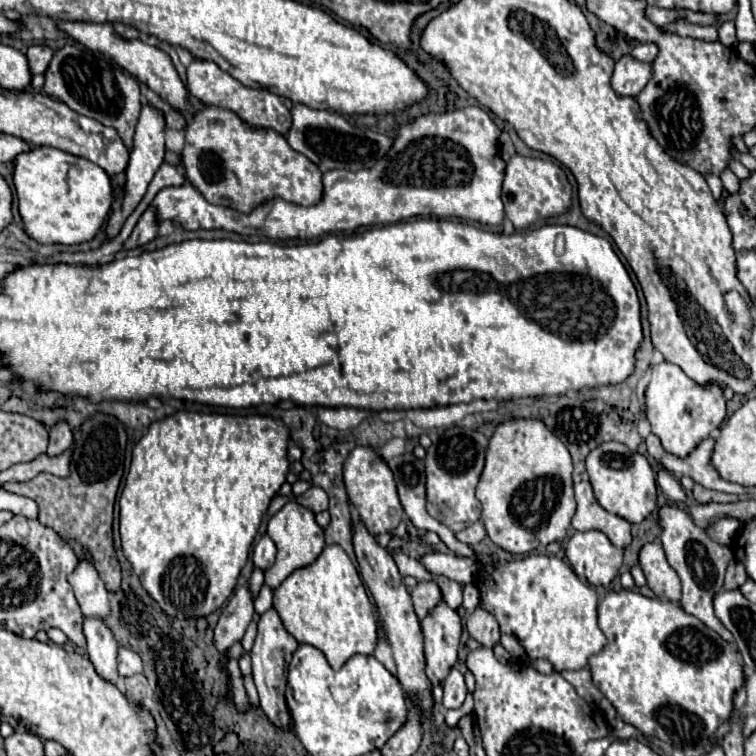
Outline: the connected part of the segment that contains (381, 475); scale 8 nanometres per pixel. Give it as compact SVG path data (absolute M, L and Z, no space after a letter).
M356 447L348 455L344 463L344 485L346 485L348 497L352 505L356 507L362 523L372 535L380 535L380 533L386 533L398 527L398 523L402 521L404 509L396 493L396 481L386 461L372 447Z

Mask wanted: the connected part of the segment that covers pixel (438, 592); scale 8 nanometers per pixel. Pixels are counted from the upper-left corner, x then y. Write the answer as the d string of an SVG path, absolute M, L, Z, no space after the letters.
M422 581L422 583L418 583L410 595L412 595L414 611L416 611L420 621L428 615L428 611L432 611L434 607L438 607L444 601L442 589L438 587L436 581Z

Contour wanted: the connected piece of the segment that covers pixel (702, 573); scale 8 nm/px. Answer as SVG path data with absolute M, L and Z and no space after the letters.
M664 503L658 509L658 525L660 525L660 543L664 547L666 559L674 567L674 571L678 573L678 577L682 581L682 601L680 601L680 607L686 613L698 617L706 627L716 631L724 641L734 645L732 635L716 619L714 609L712 609L712 595L724 587L724 571L726 571L726 565L728 565L730 557L732 557L732 551L726 545L714 543L710 539L710 535L706 533L706 529L698 527L692 521L690 513L684 511L682 507L674 505L674 503Z

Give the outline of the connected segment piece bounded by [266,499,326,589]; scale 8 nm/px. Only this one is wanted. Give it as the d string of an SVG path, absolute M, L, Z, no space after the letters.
M296 499L288 501L270 519L270 523L268 523L268 535L276 543L276 549L278 549L276 563L266 571L266 585L270 585L272 589L276 589L296 569L312 565L318 559L318 555L322 553L322 549L326 547L326 543L324 543L324 529L316 523L314 513L310 509L306 509L304 505L296 503Z

